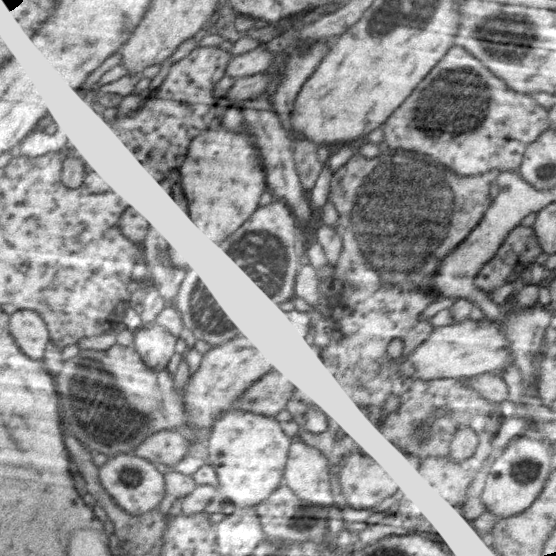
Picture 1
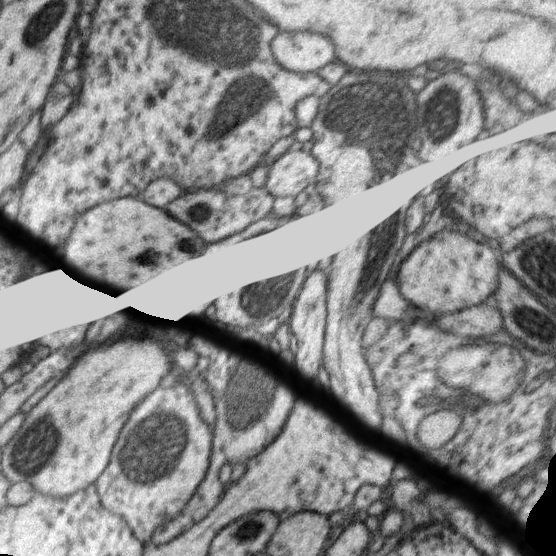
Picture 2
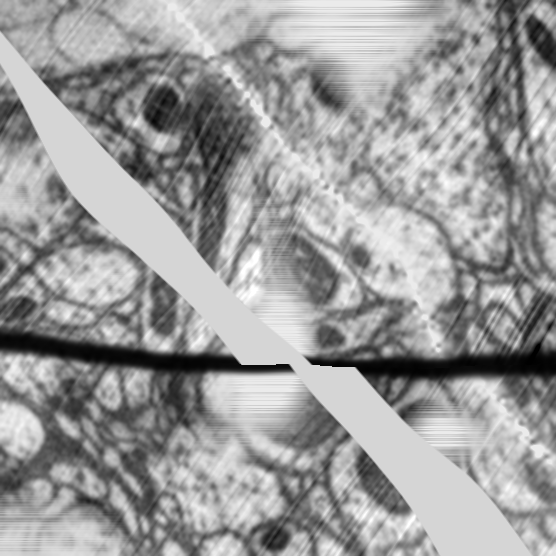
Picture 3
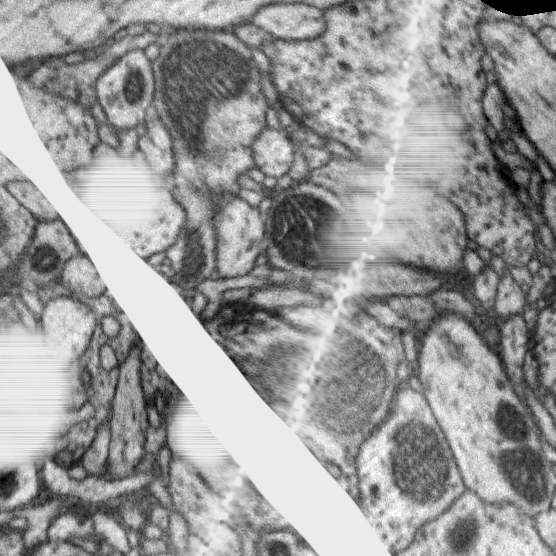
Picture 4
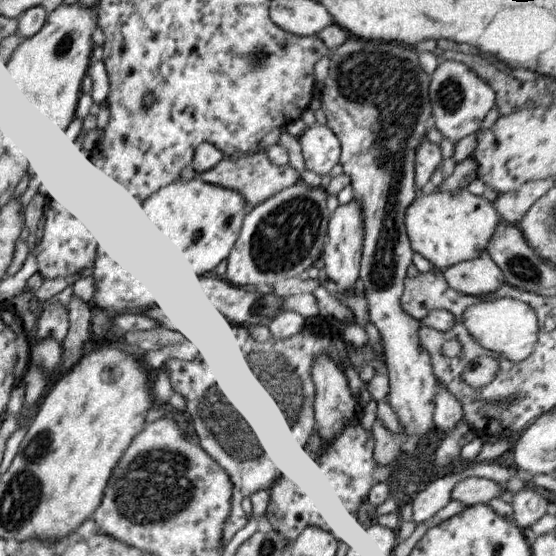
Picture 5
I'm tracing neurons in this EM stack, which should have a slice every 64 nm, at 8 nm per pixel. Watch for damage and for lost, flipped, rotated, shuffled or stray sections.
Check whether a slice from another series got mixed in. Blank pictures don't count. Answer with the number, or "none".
none

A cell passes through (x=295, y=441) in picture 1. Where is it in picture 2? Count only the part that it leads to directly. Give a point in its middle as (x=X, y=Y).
(x=474, y=322)

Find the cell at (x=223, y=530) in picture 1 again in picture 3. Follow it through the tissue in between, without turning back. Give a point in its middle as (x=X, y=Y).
(x=25, y=253)

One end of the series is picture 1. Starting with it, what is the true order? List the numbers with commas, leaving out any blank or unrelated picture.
1, 4, 5, 3, 2

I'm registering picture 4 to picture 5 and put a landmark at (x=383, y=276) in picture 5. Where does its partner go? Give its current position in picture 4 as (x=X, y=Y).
(x=190, y=272)

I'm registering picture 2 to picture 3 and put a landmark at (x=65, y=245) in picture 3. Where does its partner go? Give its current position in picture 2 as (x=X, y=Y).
(x=462, y=232)

